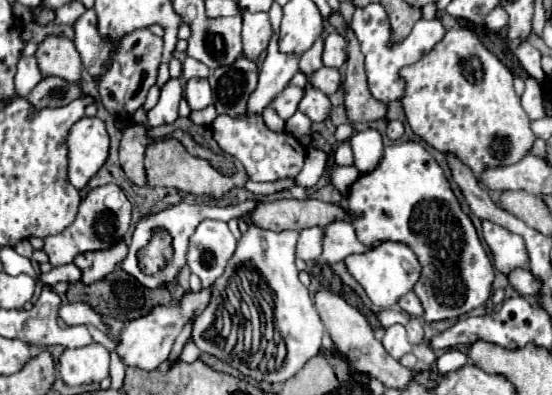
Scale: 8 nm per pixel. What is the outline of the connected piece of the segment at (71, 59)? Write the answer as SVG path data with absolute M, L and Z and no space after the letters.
M49 36L39 44L37 62L43 76L59 76L69 84L81 86L81 60L75 44L69 38Z

